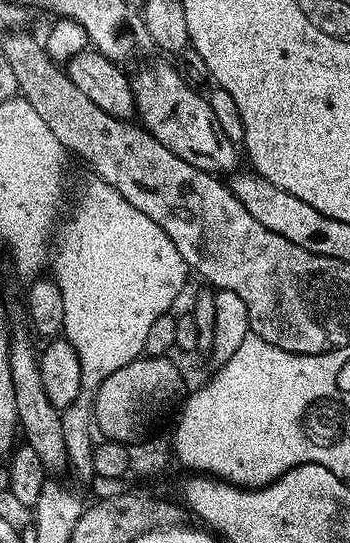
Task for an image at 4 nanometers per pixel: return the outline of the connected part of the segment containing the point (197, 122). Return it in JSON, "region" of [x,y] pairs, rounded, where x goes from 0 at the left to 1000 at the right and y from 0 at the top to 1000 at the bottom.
{"region":[[[480,123],[400,131],[389,145],[383,138],[383,166],[389,206],[409,239],[426,241],[449,260],[474,267],[486,282],[620,326],[649,324],[683,309],[674,306],[686,293],[691,300],[691,285],[680,271],[674,280],[671,267],[617,243],[617,212],[603,193],[520,140],[500,138]]]}

